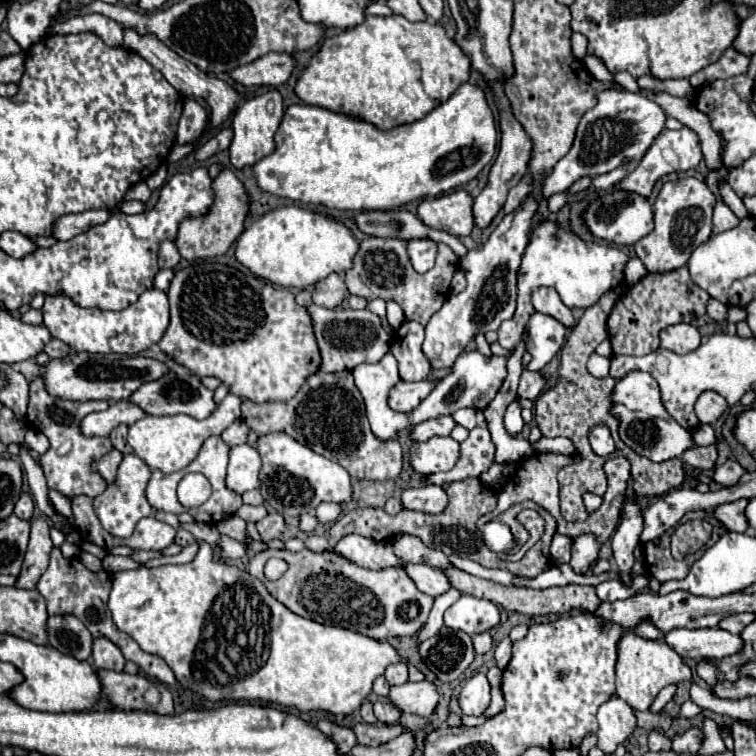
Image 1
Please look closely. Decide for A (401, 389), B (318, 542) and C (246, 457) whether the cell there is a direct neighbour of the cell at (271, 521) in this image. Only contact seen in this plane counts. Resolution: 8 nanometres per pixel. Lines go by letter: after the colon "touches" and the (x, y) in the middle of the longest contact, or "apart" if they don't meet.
A: apart
B: apart
C: apart

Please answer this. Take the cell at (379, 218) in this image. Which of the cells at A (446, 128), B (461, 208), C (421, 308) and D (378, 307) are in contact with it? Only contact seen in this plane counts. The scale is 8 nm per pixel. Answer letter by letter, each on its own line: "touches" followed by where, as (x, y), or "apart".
A: touches (380, 209)
B: touches (435, 228)
C: touches (387, 238)
D: apart

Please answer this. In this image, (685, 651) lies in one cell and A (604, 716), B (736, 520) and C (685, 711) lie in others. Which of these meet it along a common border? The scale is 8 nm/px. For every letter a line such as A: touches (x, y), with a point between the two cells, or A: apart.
A: apart
B: apart
C: apart

